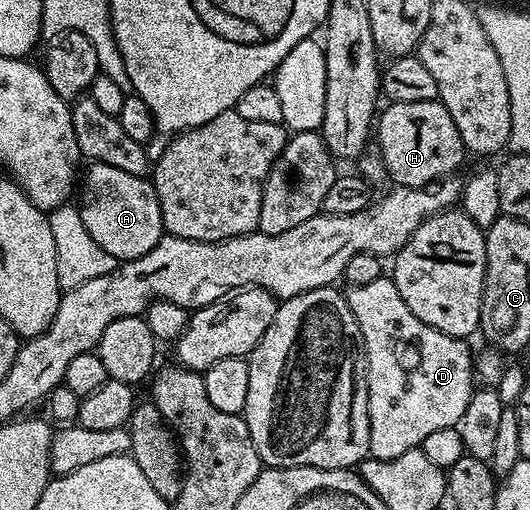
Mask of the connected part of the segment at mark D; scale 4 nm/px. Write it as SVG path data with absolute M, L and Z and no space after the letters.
M385 275L374 282L352 286L345 293L345 301L361 328L365 351L365 374L369 388L369 457L380 461L399 459L399 455L420 447L427 435L452 429L460 423L475 388L475 353L469 350L470 342L443 335L443 331L435 331L427 327L427 323L415 319L407 303L403 303L399 287L395 287L395 283Z

